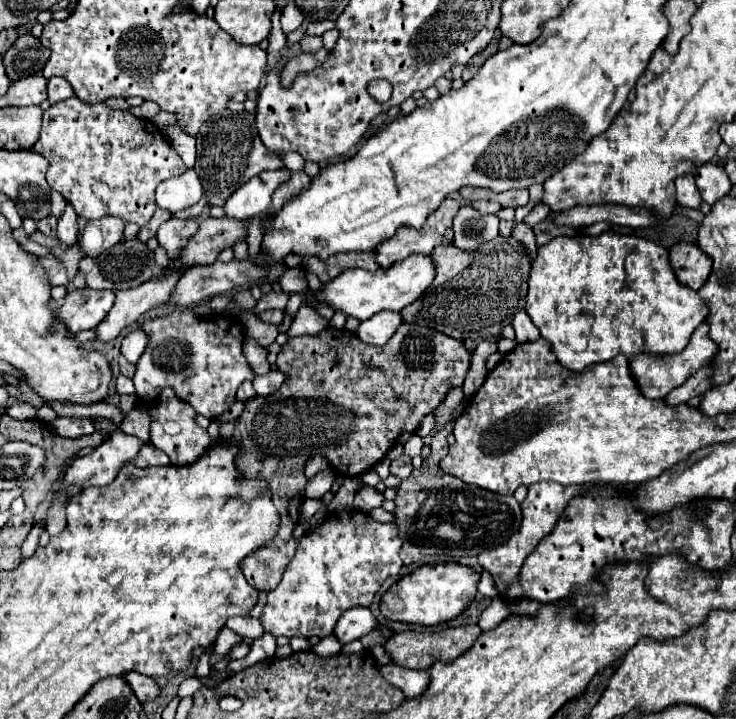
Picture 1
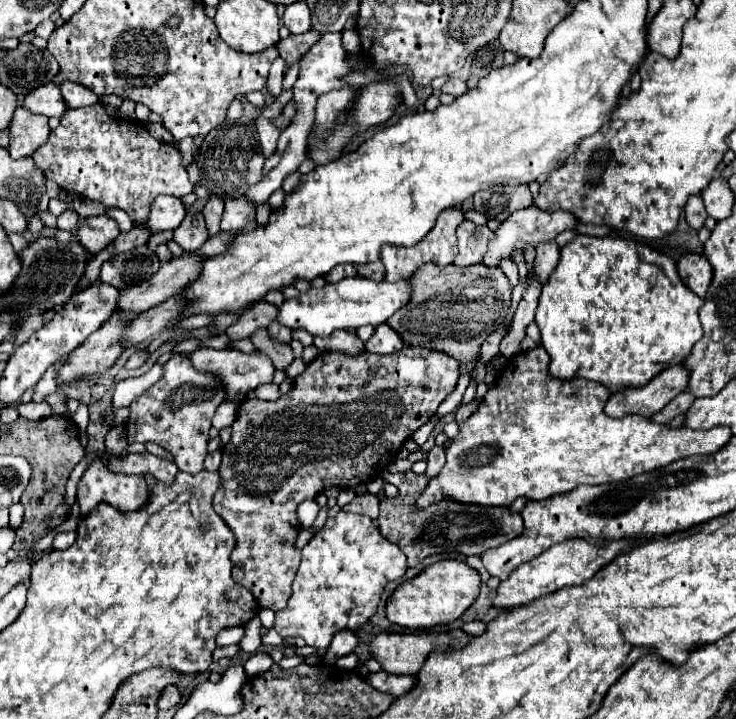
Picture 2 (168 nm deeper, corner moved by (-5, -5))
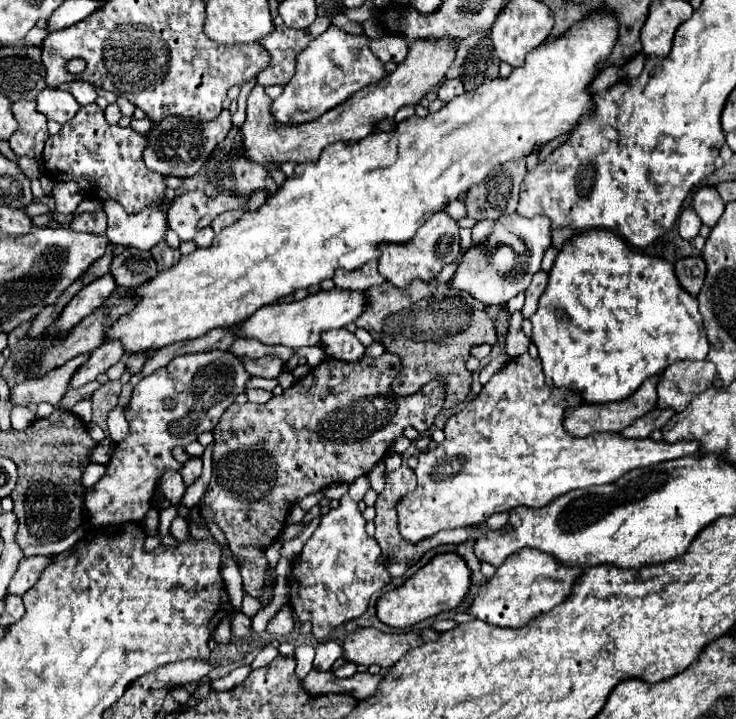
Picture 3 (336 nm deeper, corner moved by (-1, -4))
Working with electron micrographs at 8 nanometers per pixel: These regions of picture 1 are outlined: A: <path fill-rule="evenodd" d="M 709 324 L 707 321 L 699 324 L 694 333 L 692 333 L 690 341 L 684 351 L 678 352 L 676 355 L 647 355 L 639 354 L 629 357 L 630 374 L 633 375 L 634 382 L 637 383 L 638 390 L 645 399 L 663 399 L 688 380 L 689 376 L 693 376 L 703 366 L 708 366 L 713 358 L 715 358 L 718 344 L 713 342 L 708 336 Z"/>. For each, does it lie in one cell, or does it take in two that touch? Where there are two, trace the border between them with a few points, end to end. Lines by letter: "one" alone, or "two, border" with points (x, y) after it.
A: one

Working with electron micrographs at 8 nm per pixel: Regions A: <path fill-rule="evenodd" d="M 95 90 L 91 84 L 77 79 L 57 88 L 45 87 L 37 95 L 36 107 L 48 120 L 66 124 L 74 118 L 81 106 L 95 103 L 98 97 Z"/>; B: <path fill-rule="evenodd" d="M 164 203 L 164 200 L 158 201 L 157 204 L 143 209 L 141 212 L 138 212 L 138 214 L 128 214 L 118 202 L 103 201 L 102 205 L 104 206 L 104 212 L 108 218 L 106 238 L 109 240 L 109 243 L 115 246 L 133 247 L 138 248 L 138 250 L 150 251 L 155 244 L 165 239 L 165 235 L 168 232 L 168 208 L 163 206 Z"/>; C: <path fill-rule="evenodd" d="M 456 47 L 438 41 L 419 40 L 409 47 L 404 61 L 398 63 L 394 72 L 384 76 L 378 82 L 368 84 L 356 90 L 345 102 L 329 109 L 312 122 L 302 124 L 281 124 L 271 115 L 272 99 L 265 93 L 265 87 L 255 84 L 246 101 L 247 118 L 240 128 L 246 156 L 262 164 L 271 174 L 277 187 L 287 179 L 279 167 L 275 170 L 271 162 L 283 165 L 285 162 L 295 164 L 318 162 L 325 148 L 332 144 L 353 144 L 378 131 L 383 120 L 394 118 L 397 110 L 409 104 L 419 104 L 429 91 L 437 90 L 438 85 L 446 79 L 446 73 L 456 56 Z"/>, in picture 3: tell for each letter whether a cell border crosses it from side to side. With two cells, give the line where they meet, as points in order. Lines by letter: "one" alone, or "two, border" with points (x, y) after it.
A: two, border (59, 88), (66, 90), (81, 105)
B: one
C: one

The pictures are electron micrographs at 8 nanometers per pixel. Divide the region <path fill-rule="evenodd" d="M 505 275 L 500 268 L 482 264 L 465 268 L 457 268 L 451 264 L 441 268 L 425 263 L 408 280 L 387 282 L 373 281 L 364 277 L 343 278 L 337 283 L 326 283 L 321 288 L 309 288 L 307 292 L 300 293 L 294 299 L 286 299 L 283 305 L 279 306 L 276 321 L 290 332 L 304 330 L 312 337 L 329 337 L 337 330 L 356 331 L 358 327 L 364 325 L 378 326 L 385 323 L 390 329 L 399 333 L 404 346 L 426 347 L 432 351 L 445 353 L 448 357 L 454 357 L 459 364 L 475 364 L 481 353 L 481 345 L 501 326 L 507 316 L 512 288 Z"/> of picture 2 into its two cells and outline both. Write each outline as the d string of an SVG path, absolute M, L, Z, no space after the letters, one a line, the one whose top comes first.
M425 263L408 279L408 283L411 284L408 303L389 317L385 324L399 333L404 346L426 347L432 351L445 353L448 357L454 357L459 364L475 364L481 353L481 345L501 326L507 316L512 288L505 275L500 268L482 264L465 268L457 268L451 264L441 268Z
M348 277L337 283L326 283L321 288L309 288L294 299L286 299L283 305L279 306L276 321L290 332L304 330L312 337L329 337L337 330L356 331L364 325L378 326L386 323L389 317L408 303L410 295L411 284L408 280L387 282Z

